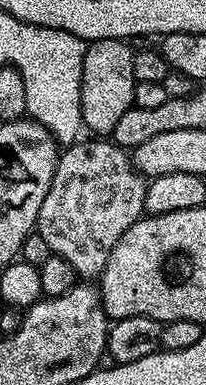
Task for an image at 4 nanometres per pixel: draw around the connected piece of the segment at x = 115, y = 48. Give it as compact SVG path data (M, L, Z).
M105 38L86 46L84 72L81 73L81 116L87 131L92 130L98 136L111 135L120 117L134 105L134 51L125 39L118 38Z

